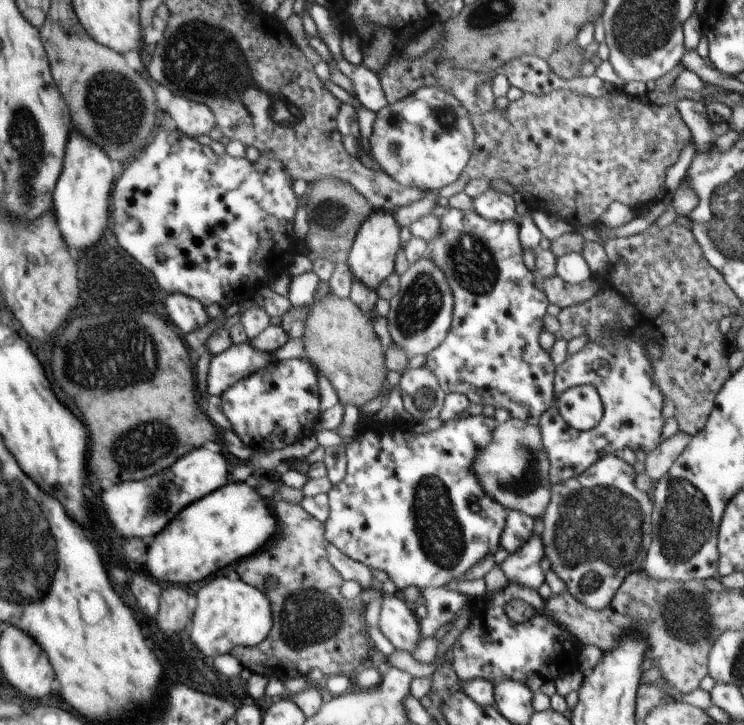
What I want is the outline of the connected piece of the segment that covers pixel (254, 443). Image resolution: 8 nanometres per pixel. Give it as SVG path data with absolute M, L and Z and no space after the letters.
M308 358L276 360L235 382L221 394L221 406L232 431L254 450L280 450L314 432L319 421L318 370Z

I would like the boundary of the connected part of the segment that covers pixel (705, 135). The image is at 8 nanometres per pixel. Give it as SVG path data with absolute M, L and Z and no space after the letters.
M684 99L676 103L680 117L691 131L694 149L698 153L707 152L714 144L716 137L713 126L708 121L705 103Z

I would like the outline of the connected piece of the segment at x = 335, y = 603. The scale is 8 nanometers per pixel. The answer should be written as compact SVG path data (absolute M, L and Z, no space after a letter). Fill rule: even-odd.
M270 501L274 510L278 526L274 536L266 542L266 546L258 552L247 556L244 560L237 562L235 568L240 579L246 584L256 587L268 596L272 604L272 630L268 638L255 647L236 647L232 648L231 654L244 664L253 673L259 673L268 679L279 678L282 680L298 678L312 672L313 668L319 668L326 677L330 675L346 675L352 681L356 675L362 672L369 665L383 665L383 658L380 656L374 643L368 640L367 622L364 618L367 596L357 597L356 600L347 600L340 594L340 586L345 579L330 564L325 539L325 526L323 522L312 517L301 505L282 501ZM274 576L278 584L268 590L266 588L266 578Z

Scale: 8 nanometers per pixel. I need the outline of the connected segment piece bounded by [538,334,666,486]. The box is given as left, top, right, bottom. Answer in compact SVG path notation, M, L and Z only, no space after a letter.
M610 336L604 345L589 342L578 353L555 368L553 381L554 394L559 398L574 385L592 384L598 392L603 405L600 423L591 430L579 432L572 429L562 419L556 407L552 406L542 414L539 428L545 452L551 468L549 480L552 485L580 475L604 454L616 454L629 446L632 450L655 450L664 440L661 430L665 420L661 416L663 397L656 384L653 384L651 361L646 346L633 339L628 344L626 336Z

